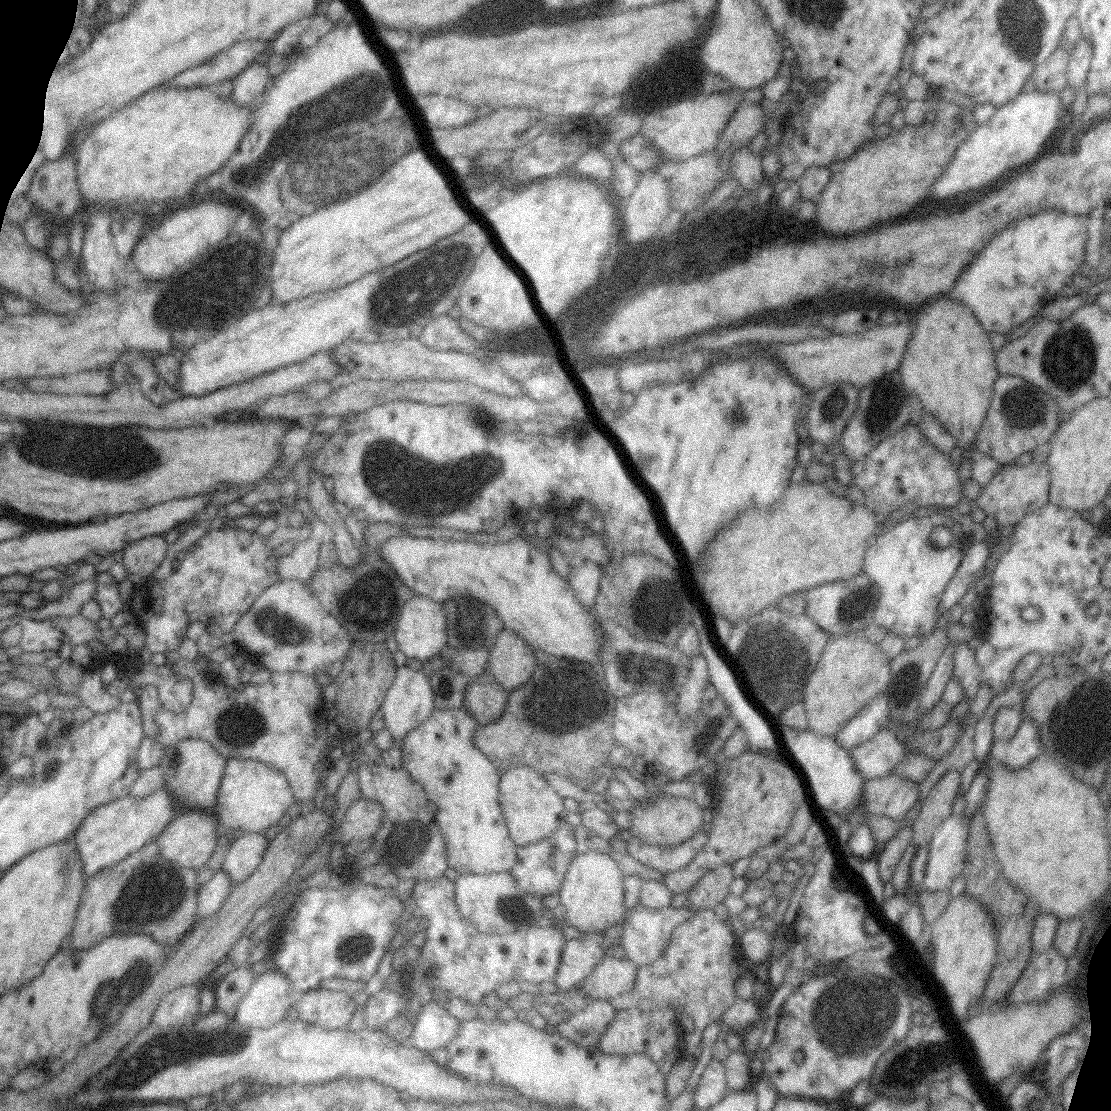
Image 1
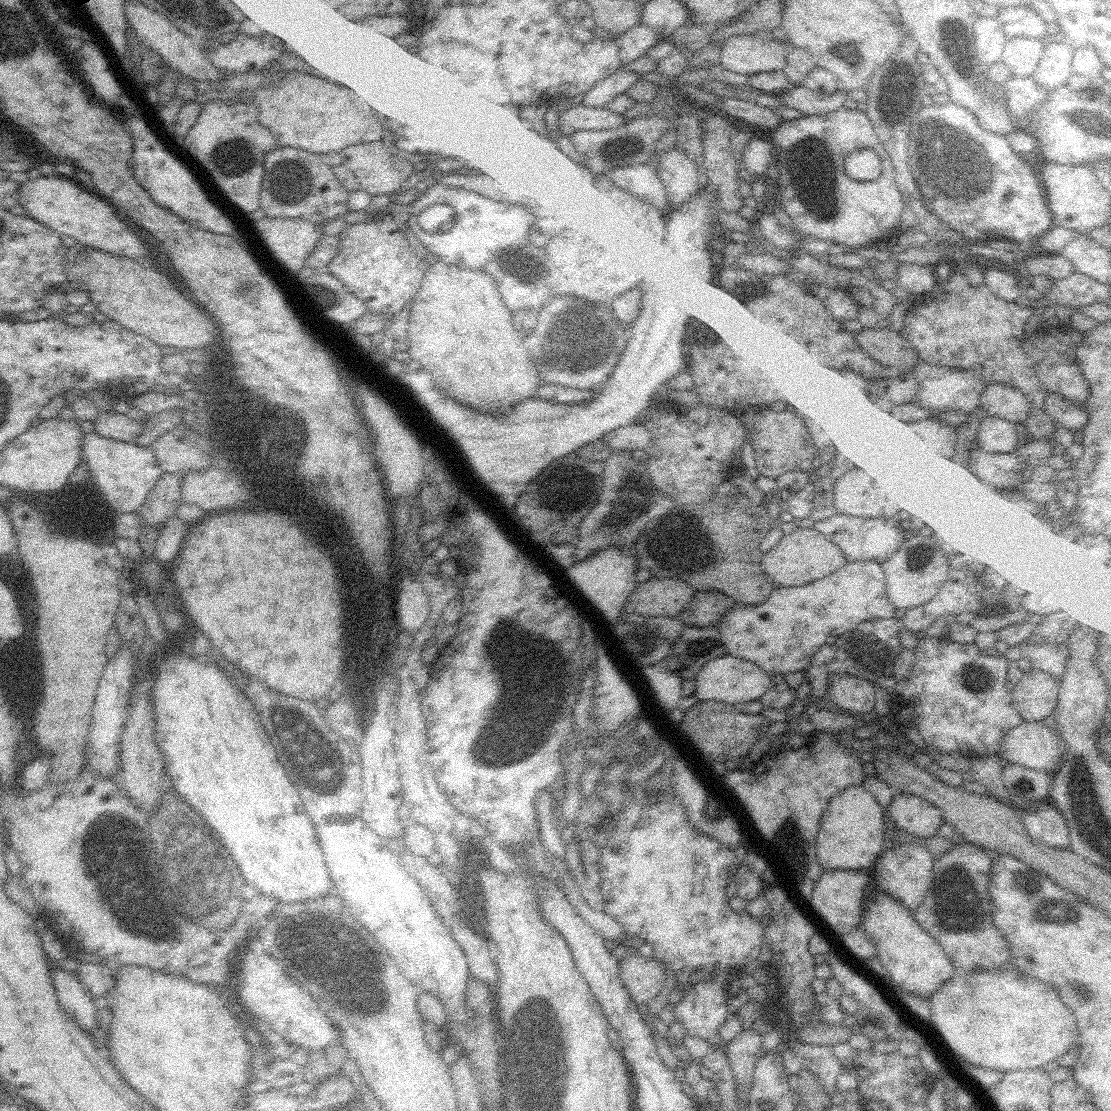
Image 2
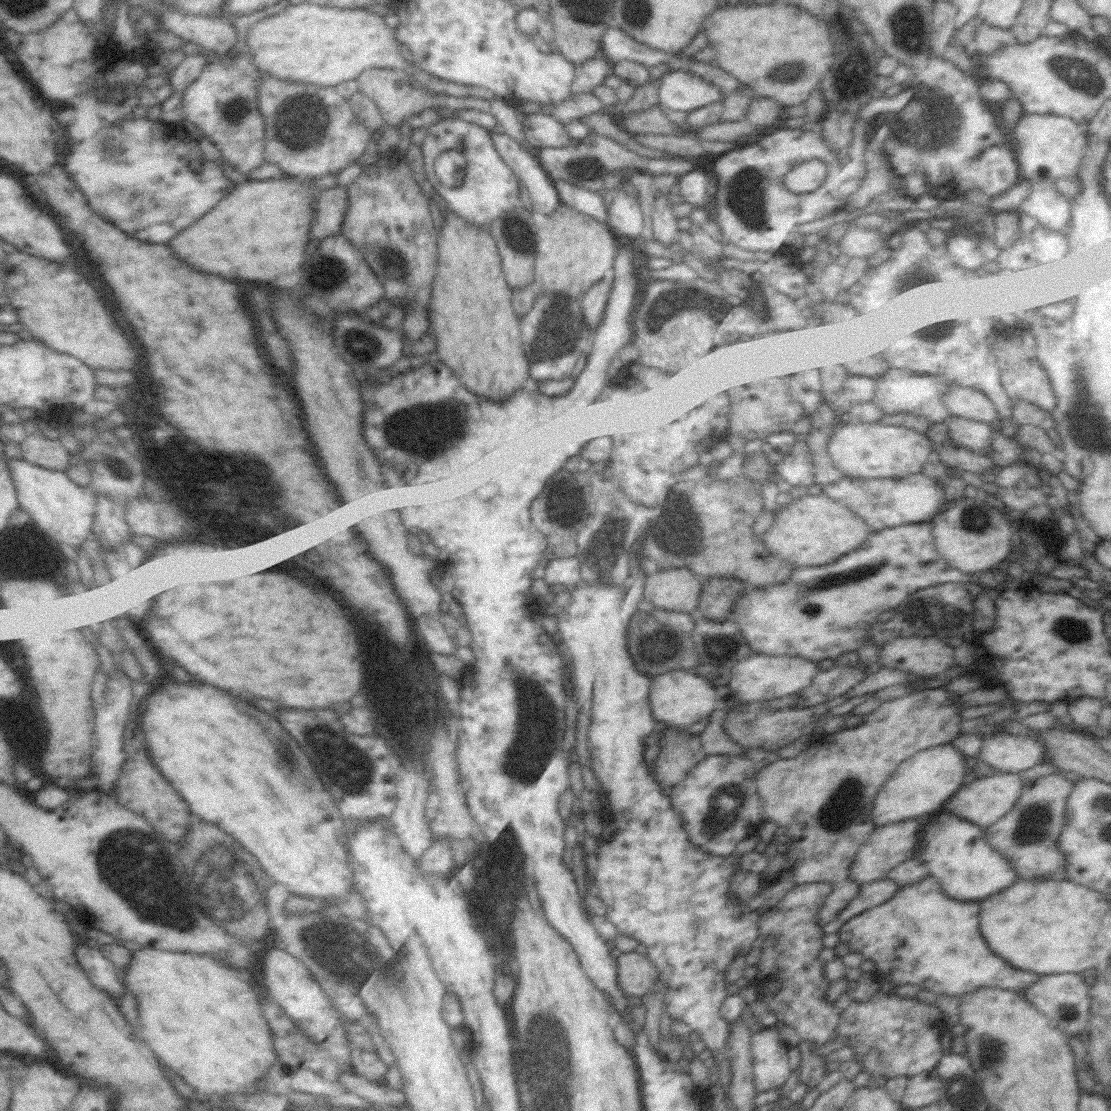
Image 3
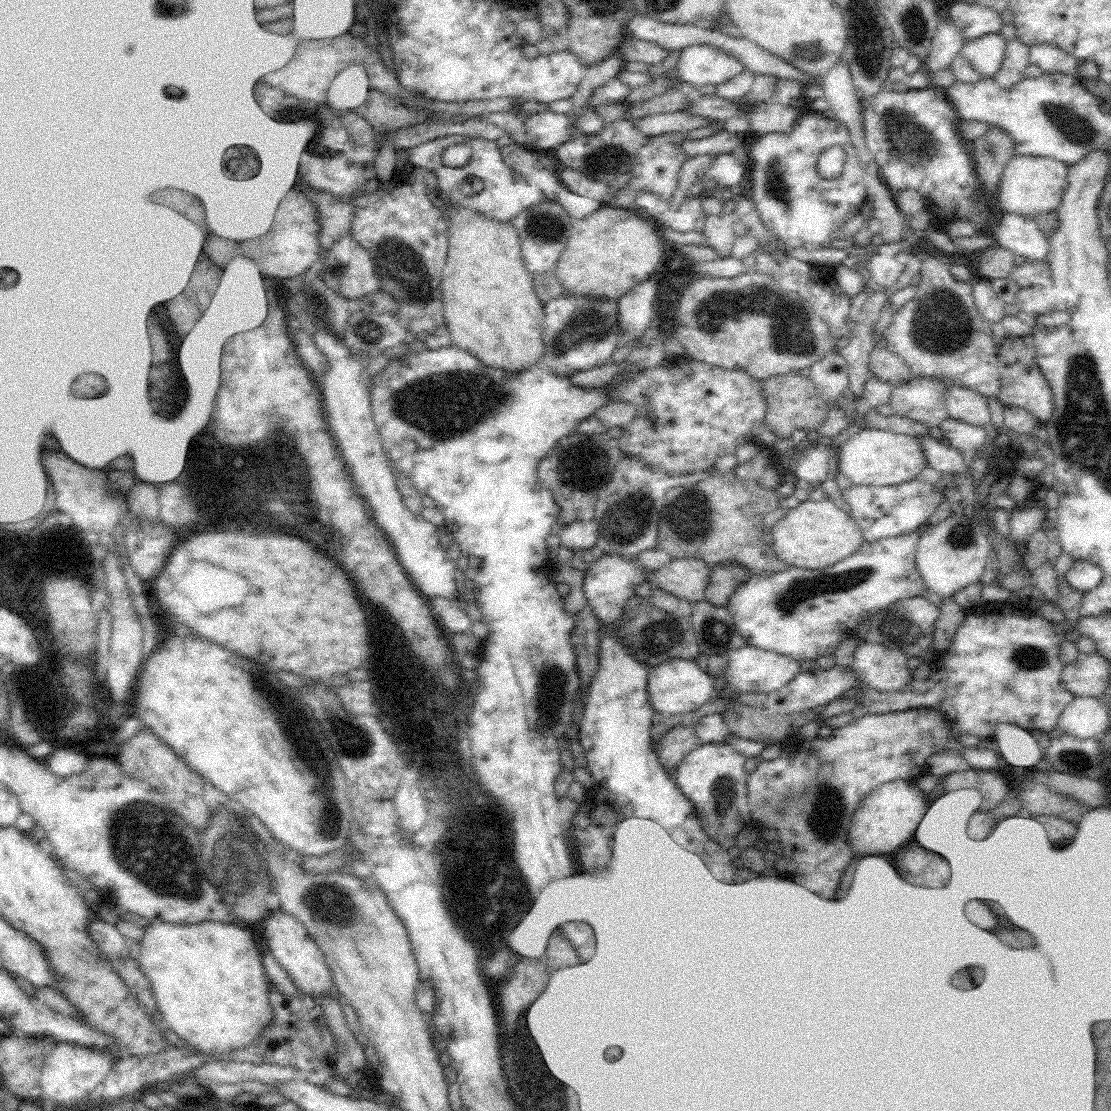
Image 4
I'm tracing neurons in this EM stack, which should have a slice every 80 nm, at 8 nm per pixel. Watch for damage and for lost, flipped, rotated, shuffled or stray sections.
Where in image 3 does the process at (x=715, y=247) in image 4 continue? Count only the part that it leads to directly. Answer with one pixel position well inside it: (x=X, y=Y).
(x=665, y=227)

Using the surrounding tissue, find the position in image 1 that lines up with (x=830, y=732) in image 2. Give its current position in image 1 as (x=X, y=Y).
(x=339, y=786)

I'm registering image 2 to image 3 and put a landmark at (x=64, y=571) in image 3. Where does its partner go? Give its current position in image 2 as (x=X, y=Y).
(x=107, y=533)

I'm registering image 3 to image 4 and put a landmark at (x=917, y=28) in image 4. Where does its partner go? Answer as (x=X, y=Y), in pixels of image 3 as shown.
(x=907, y=27)

